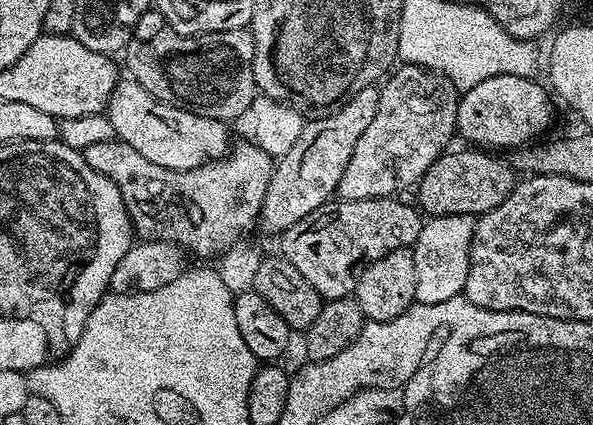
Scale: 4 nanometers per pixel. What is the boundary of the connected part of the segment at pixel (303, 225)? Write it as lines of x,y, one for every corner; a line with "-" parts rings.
390,197
368,199
367,201
342,199
325,203
319,209
315,209
315,213
307,213
307,217
303,217
303,221
295,221
295,225
291,225
291,229
284,231
280,236
280,254
287,261
291,261
291,265
295,265
295,269
299,269
299,273
303,273
303,277
307,277
307,281
311,281
311,285
315,285
322,300
343,299
352,296
357,290
359,277
363,273
363,269
367,269
367,265
379,261
379,257
400,247
412,248
413,242
419,237
423,222
422,212
412,202
409,202
410,204
400,203
399,200
400,198

